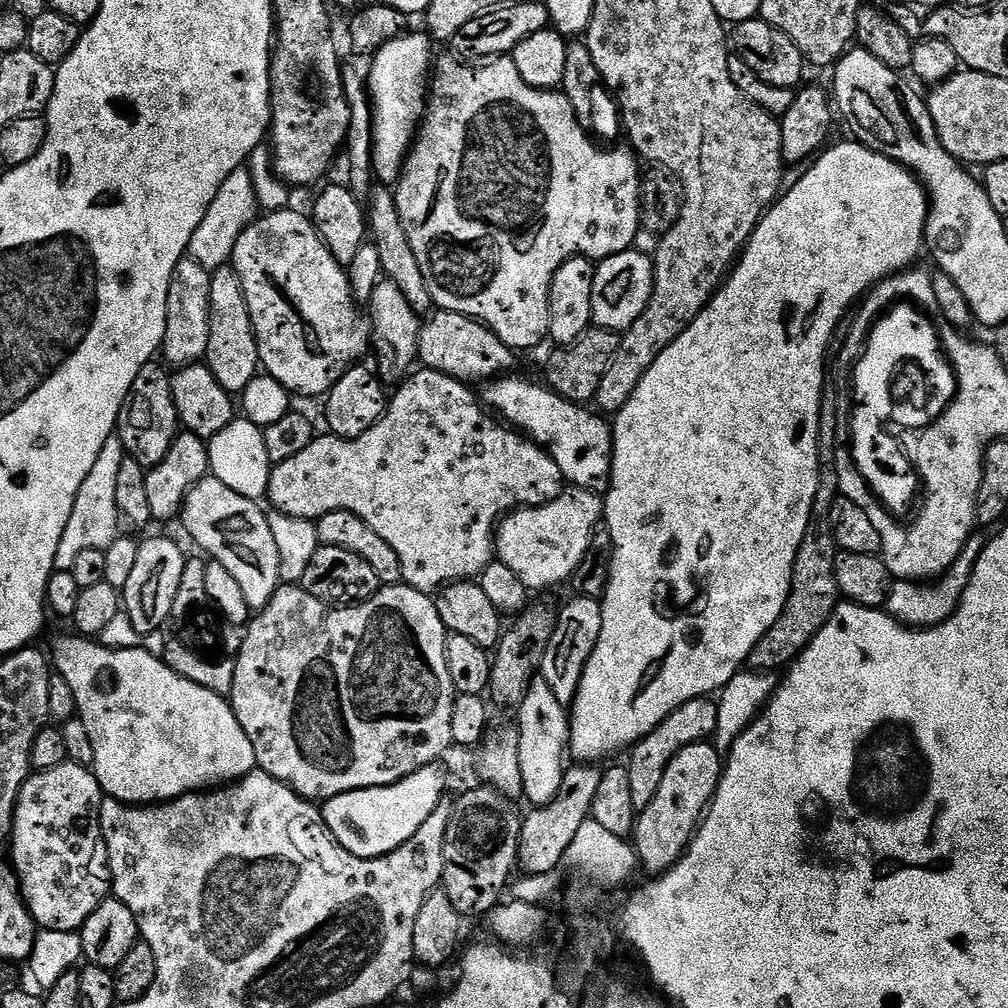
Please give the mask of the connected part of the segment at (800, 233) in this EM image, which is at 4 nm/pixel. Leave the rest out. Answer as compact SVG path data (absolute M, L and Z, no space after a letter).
M833 143L827 150L821 151L811 165L813 168L765 211L744 245L742 255L735 261L726 282L721 283L712 301L673 344L658 354L654 366L650 366L642 382L638 382L638 390L634 390L630 402L615 413L611 425L612 489L608 496L603 497L603 523L612 539L612 565L600 606L602 634L598 634L598 642L584 667L576 701L570 705L568 748L571 755L572 752L576 755L577 761L601 762L615 752L623 753L646 738L646 734L653 732L671 712L678 710L678 706L719 693L747 665L748 655L754 646L758 646L766 630L778 622L786 606L788 592L792 588L792 567L798 546L809 524L813 523L812 507L820 485L818 430L820 410L825 403L824 355L830 349L832 336L841 327L843 320L840 319L847 314L848 307L852 303L855 305L880 281L911 269L920 251L924 252L926 248L929 195L920 180L899 162L865 144L851 143Z

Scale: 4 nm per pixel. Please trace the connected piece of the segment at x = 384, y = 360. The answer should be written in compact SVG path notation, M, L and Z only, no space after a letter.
M387 278L381 279L377 284L366 308L367 311L372 311L370 348L374 356L376 352L375 367L378 369L378 375L385 385L399 385L413 371L420 354L421 317L414 310L414 306L406 302L402 290L398 290L398 286L394 286L394 282L390 282Z

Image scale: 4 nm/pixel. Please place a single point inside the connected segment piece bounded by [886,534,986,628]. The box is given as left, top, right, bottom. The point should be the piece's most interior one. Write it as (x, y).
(918, 604)

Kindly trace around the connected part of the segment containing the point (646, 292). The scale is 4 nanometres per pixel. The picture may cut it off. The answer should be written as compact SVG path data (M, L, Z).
M635 250L619 252L599 261L596 264L592 295L593 325L618 333L623 333L624 329L630 327L650 302L654 290L655 269L653 257Z

